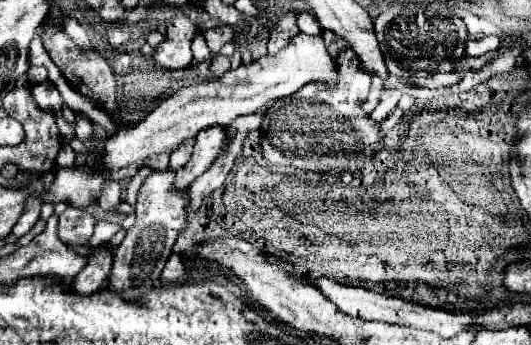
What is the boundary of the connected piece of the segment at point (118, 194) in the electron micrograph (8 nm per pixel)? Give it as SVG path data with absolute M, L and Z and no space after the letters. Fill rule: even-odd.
M108 182L106 188L104 188L104 194L100 196L98 204L102 206L102 210L106 212L112 212L112 214L118 214L118 206L122 202L122 190L120 190L120 184L118 182Z

